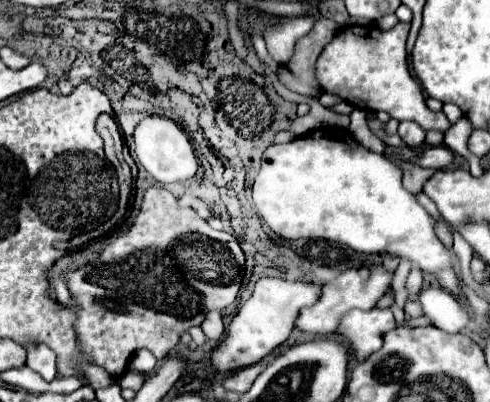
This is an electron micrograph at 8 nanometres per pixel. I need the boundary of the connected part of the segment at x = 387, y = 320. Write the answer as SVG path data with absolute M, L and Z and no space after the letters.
M372 308L368 312L350 310L342 316L336 332L346 338L356 364L382 348L382 336L396 326L390 308Z

